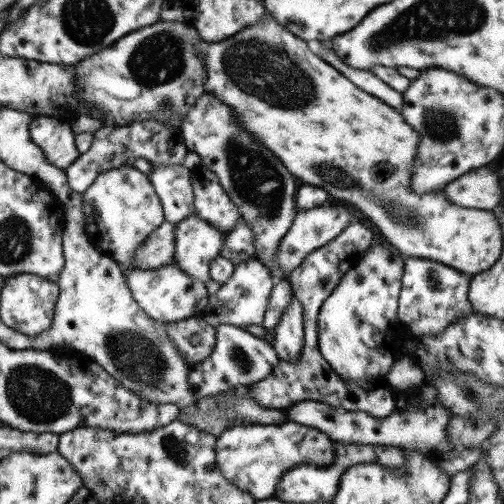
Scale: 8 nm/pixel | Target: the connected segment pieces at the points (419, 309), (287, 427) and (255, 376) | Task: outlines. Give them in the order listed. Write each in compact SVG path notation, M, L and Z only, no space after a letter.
M405 258L401 281L397 315L400 325L409 328L414 335L438 334L448 325L473 312L468 300L471 276L464 275L455 268L430 260Z
M291 421L282 425L234 425L217 438L215 454L217 468L222 472L222 476L228 479L228 483L251 495L256 501L273 497L280 477L290 466L304 464L304 462L317 466L329 466L335 458L334 442L324 432L316 428L300 426Z
M220 324L216 327L214 350L202 362L192 366L188 384L197 402L202 398L230 391L234 387L252 386L268 377L279 361L278 354L267 340L254 336L238 326Z

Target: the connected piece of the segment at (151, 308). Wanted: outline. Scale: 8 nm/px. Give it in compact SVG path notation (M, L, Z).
M172 264L157 269L138 269L122 267L128 288L140 308L154 320L173 323L199 315L209 302L208 290L204 281L194 279L184 269Z

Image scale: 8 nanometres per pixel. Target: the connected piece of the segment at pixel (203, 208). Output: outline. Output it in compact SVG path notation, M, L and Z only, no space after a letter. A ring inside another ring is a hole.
M202 164L191 171L196 215L222 232L234 230L242 220L241 212L220 185L218 177Z

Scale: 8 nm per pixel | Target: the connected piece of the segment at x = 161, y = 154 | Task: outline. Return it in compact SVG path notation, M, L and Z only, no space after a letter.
M151 119L122 126L105 125L93 133L90 149L80 154L70 166L65 168L68 184L73 191L82 193L88 190L100 173L122 165L132 165L134 160L142 156L152 165L180 165L188 152L184 141L180 131L174 132L163 128L162 124Z

